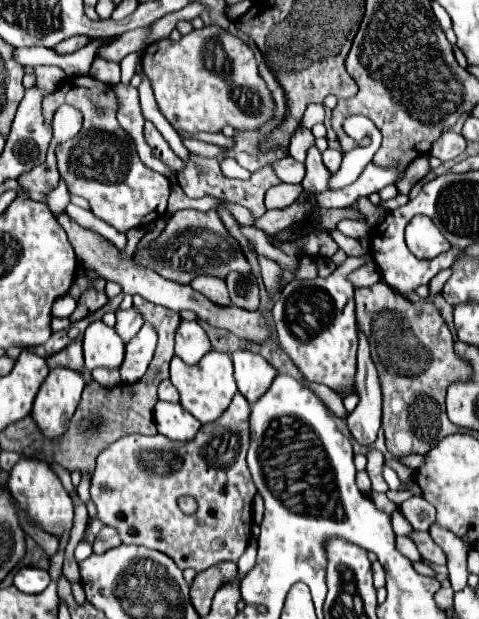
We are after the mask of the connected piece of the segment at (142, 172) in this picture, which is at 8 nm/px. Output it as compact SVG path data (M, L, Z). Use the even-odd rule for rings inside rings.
M90 74L66 78L58 86L58 90L46 96L42 102L42 114L48 122L52 122L52 116L60 104L72 104L84 116L80 134L74 140L56 146L58 170L64 176L68 190L76 196L86 198L90 202L90 210L122 234L132 228L144 228L158 220L166 212L170 192L168 178L152 172L138 158L134 140L116 120L118 98L112 86L92 78ZM94 106L104 108L104 114L98 114Z

